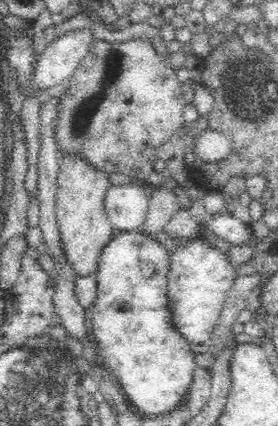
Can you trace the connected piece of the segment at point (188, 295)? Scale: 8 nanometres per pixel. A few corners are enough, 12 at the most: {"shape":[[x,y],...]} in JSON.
{"shape":[[199,235],[170,255],[168,303],[191,346],[215,334],[233,268]]}

